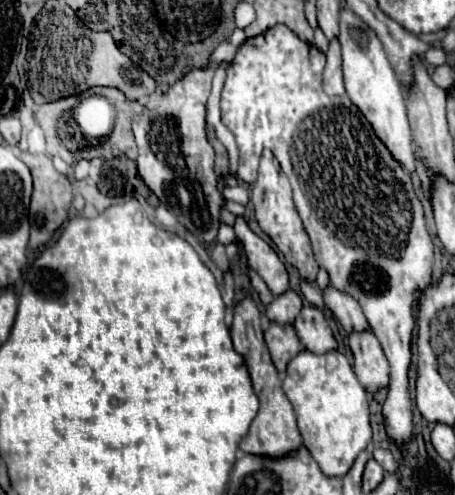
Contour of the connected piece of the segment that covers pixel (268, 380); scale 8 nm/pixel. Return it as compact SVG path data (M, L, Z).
M244 296L242 300L236 302L234 322L232 322L230 334L232 334L232 340L234 340L236 352L246 358L246 366L248 366L256 396L260 398L260 410L258 410L256 418L252 420L248 434L242 438L240 448L246 454L260 454L260 456L280 458L280 456L288 454L290 450L296 450L302 444L302 436L300 436L298 426L296 426L296 416L294 416L292 404L286 398L286 394L282 392L280 372L272 364L270 352L266 348L266 342L264 342L264 336L262 336L262 324L260 324L260 310L258 310L256 302L250 296Z

